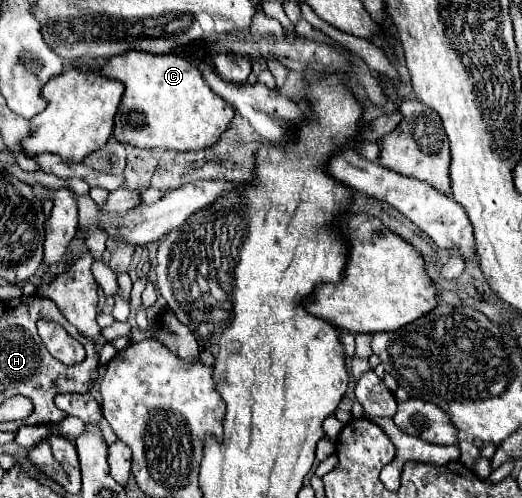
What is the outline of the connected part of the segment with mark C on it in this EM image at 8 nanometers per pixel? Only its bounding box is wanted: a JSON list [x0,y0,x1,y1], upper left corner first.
[101,51,235,151]

